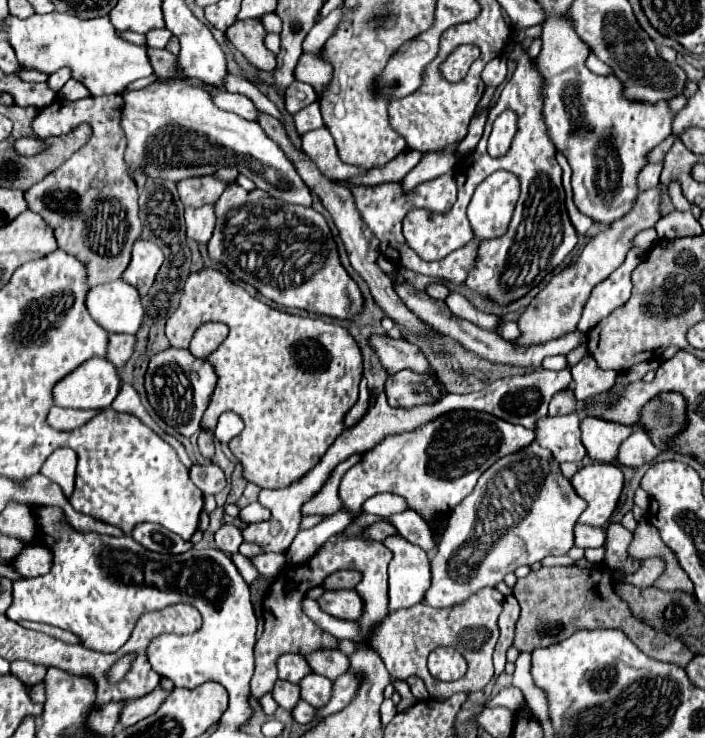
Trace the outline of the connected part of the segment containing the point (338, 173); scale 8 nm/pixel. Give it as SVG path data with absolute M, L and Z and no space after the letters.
M323 128L313 130L309 134L301 136L303 140L303 150L311 156L311 160L319 166L319 170L333 182L345 182L347 178L365 172L363 168L349 166L341 162L335 150L335 142L329 130Z

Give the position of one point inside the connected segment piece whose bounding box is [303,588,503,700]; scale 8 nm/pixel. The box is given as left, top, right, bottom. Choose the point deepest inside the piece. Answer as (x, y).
(404, 638)

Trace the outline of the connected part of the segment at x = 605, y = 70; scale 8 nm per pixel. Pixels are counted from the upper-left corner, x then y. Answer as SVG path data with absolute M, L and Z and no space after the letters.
M591 54L589 58L587 58L587 62L585 62L585 66L591 70L591 72L595 72L595 74L611 74L611 70L609 70L609 66L607 64L603 64L595 54Z

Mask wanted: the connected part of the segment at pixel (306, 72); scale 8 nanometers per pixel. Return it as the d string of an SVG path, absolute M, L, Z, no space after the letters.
M323 50L313 54L303 54L295 70L295 78L311 84L319 96L323 94L325 86L331 82L331 74L333 74L333 66L329 66L329 62L321 58L321 52Z

